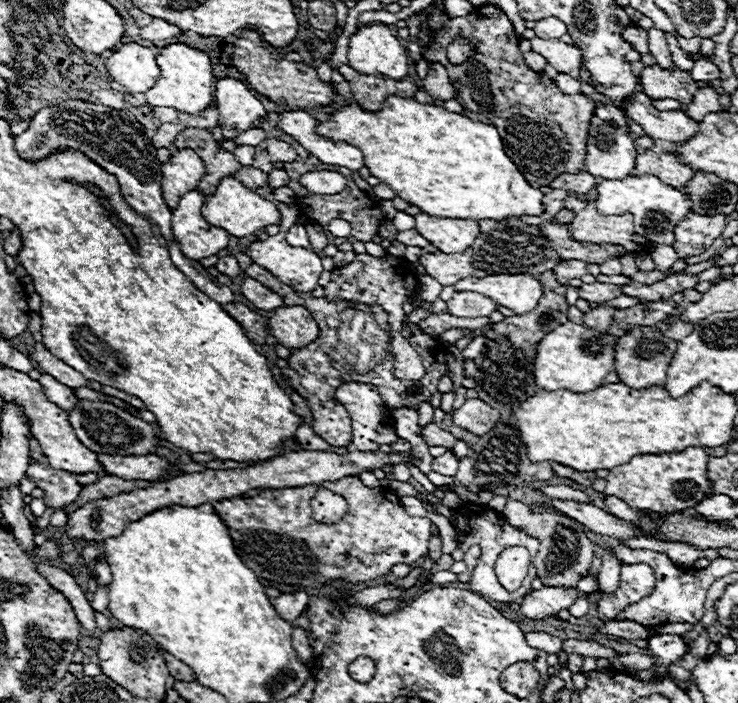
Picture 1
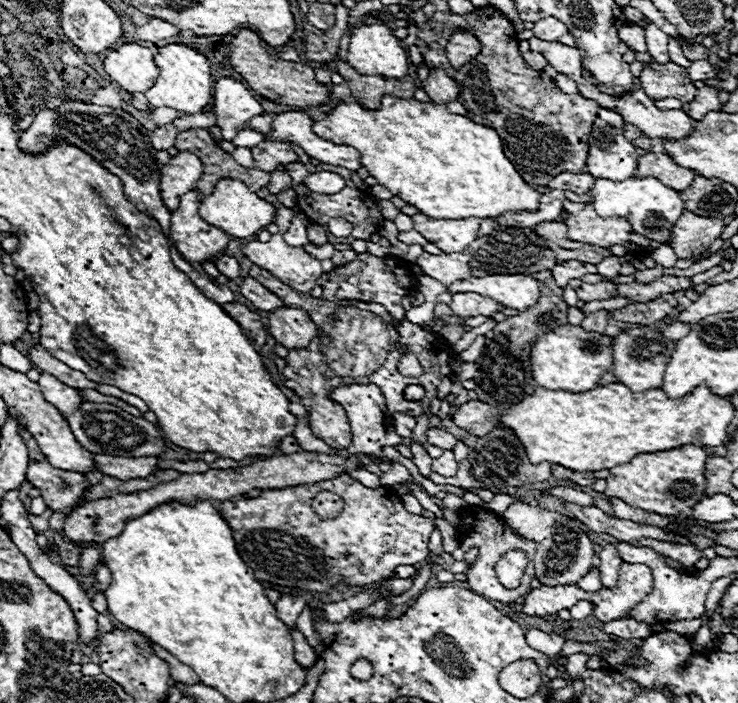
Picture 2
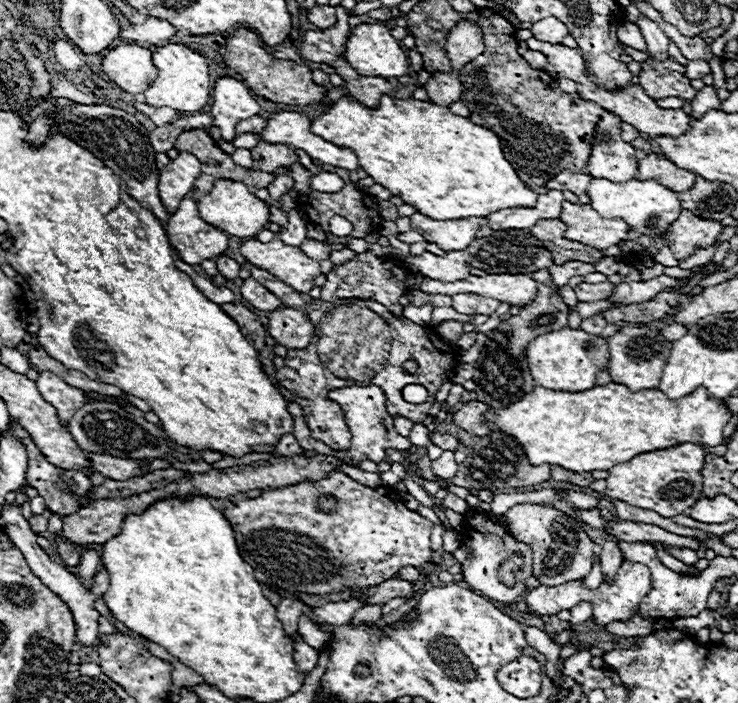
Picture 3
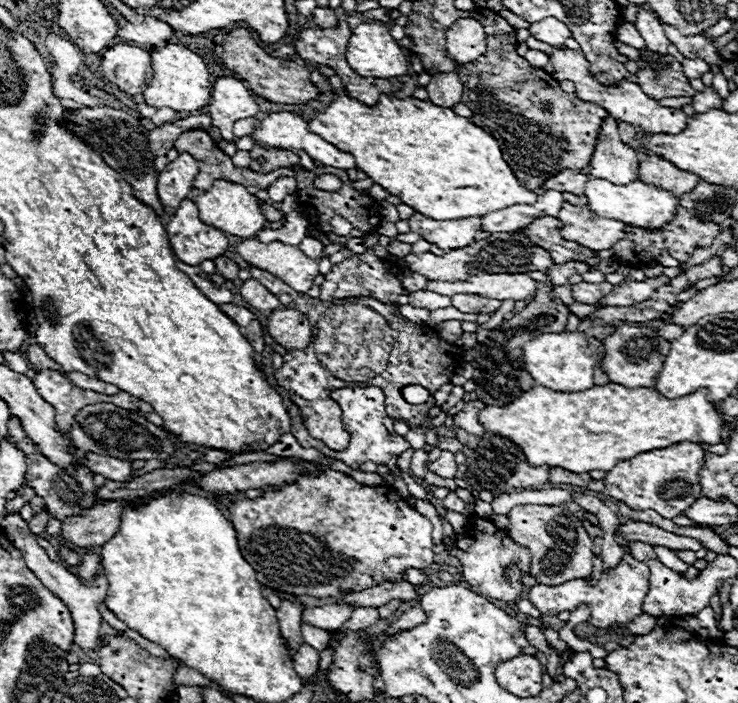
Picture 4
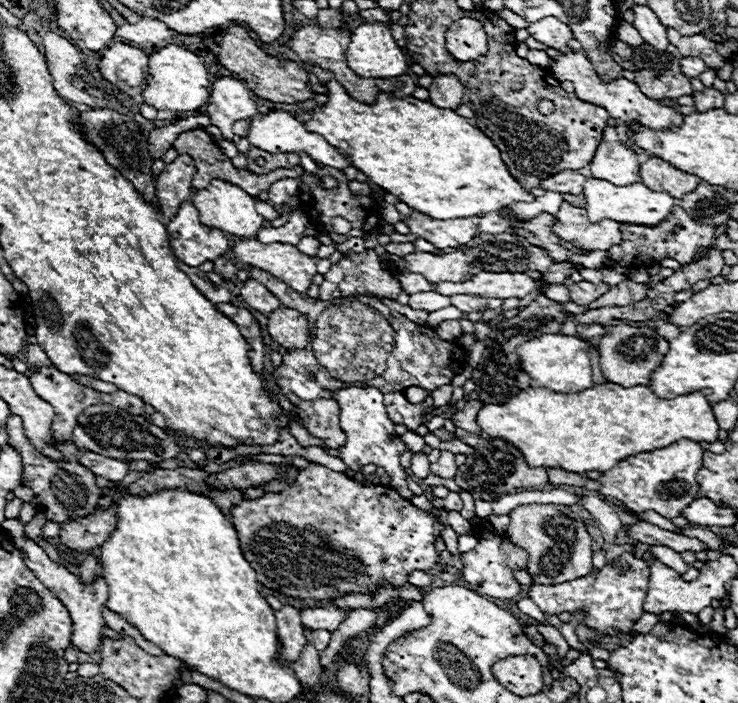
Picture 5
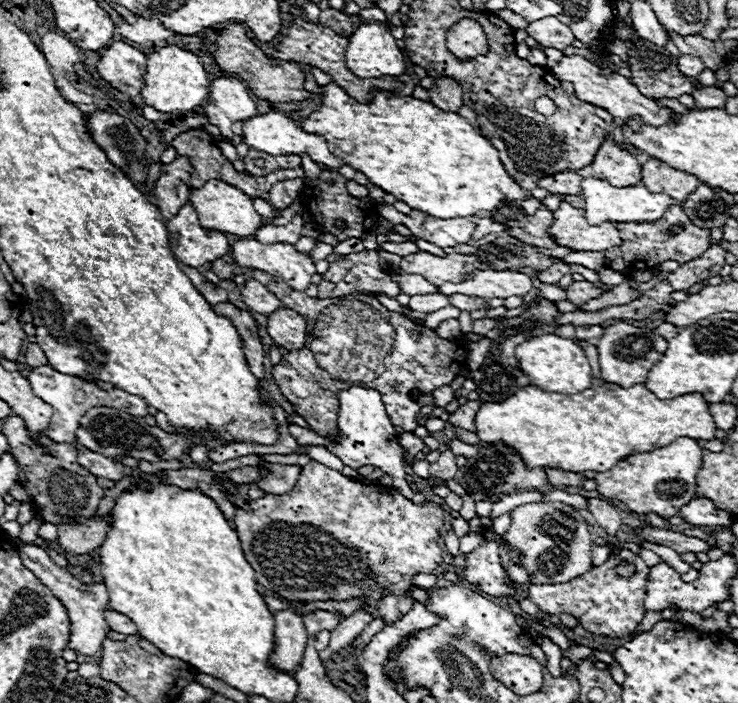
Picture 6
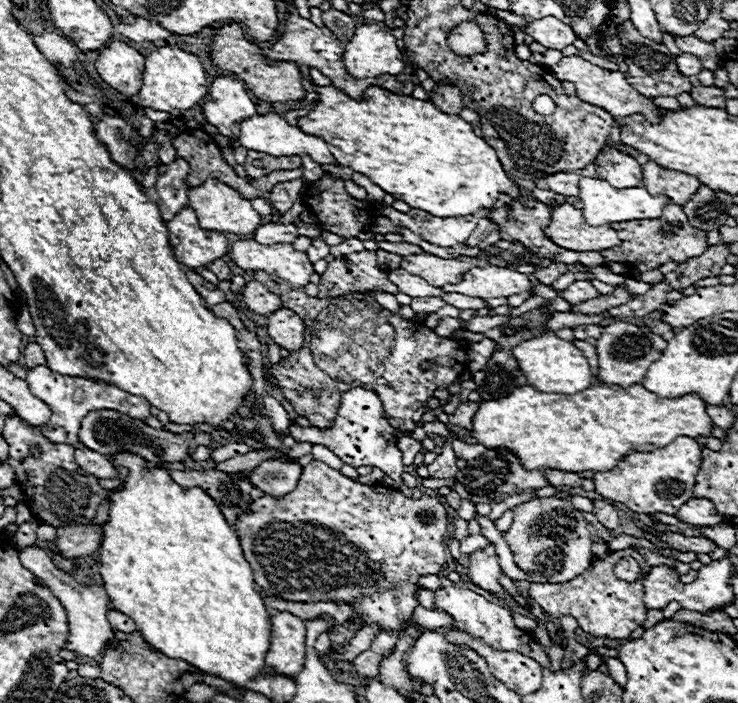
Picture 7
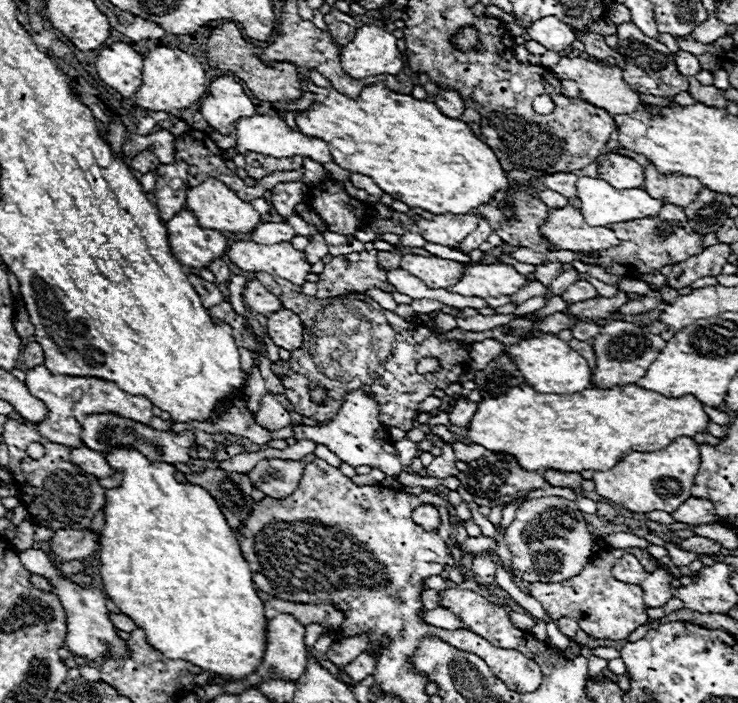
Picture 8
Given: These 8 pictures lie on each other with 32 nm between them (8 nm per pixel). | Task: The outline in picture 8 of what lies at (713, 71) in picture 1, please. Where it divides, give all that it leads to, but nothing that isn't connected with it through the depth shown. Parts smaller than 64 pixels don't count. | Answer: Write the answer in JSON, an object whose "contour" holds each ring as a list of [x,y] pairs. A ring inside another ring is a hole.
{"contour":[[[678,50],[678,52],[674,54],[674,62],[676,62],[678,72],[680,72],[682,76],[694,76],[694,74],[700,72],[700,64],[698,64],[696,56],[690,54],[690,52]]]}

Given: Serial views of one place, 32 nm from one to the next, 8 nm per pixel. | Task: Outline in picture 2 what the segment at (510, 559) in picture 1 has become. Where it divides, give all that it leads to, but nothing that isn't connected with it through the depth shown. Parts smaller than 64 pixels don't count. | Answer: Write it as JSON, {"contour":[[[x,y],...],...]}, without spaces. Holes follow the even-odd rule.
{"contour":[[[510,550],[498,562],[498,580],[506,588],[516,588],[520,584],[520,576],[526,568],[526,552],[524,550]]]}

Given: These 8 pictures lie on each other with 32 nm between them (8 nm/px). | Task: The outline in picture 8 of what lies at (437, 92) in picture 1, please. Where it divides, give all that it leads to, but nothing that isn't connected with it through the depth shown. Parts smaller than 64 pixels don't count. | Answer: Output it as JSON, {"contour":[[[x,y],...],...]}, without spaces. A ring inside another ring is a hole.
{"contour":[[[438,88],[434,104],[438,106],[438,110],[442,110],[442,114],[448,114],[450,118],[460,118],[460,120],[466,110],[464,100],[454,90],[444,90],[444,88]]]}

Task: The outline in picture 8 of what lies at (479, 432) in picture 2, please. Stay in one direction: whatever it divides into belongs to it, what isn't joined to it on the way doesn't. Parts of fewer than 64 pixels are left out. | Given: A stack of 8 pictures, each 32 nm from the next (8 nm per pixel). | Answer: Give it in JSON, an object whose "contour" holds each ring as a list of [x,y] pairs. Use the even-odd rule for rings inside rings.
{"contour":[[[458,398],[456,404],[454,404],[454,408],[452,408],[452,412],[450,412],[450,424],[466,428],[470,424],[476,408],[478,408],[476,402],[472,402],[468,398]]]}

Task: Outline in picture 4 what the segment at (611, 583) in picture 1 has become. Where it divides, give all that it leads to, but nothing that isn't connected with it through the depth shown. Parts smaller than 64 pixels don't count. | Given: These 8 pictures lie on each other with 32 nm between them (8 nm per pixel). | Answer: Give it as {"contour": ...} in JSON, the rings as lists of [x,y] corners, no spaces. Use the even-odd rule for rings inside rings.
{"contour":[[[614,540],[604,542],[604,544],[600,546],[600,550],[602,550],[604,568],[616,568],[616,566],[618,566],[618,562],[622,560],[622,556],[624,556],[624,548],[622,548],[622,546],[618,546]]]}

